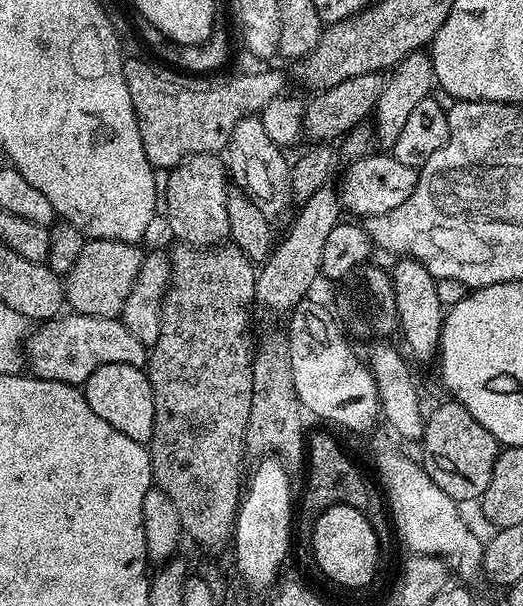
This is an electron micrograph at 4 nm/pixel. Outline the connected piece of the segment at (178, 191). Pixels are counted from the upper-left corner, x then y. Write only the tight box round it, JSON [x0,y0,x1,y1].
[161,153,229,247]

